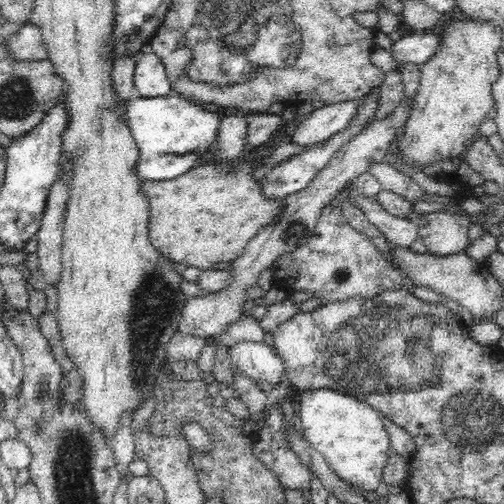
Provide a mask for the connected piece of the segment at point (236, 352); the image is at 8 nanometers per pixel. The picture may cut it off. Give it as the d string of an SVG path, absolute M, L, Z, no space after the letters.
M238 342L230 347L231 368L238 369L254 380L278 386L286 376L285 361L263 342Z

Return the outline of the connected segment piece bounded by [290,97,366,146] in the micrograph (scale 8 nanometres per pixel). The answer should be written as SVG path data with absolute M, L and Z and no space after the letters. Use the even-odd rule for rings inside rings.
M356 97L354 100L327 104L314 109L298 125L290 142L302 146L323 142L344 130L364 104L366 97Z

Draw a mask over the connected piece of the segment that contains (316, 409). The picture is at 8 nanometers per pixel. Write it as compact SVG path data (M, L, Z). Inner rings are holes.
M329 389L304 391L300 398L303 436L342 480L359 490L375 494L391 446L380 414L363 400Z

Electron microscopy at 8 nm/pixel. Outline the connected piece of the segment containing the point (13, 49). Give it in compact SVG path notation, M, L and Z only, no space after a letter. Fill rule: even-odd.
M26 22L12 35L7 36L9 56L24 60L49 60L46 44L44 44L41 28L34 23Z

